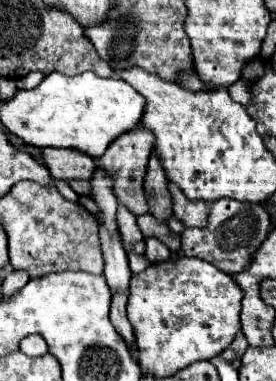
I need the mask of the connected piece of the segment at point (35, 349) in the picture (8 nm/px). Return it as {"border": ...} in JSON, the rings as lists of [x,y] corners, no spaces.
{"border":[[[30,334],[20,340],[20,352],[24,352],[26,356],[42,356],[48,352],[48,346],[38,334]]]}

